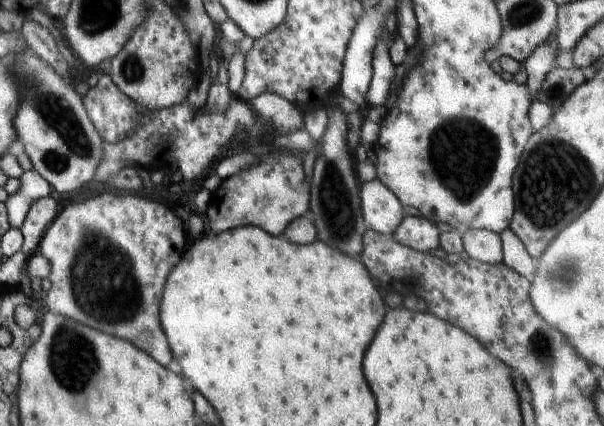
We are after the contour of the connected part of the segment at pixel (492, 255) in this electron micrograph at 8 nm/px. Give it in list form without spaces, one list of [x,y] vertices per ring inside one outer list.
[[[467,229],[461,237],[469,258],[493,265],[503,262],[502,241],[494,231]]]

